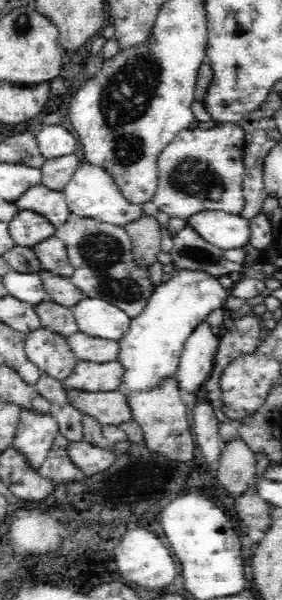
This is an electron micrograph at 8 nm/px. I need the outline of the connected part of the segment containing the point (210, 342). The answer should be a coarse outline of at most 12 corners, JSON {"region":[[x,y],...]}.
{"region":[[203,319],[184,343],[181,392],[198,394],[213,371],[217,335]]}

